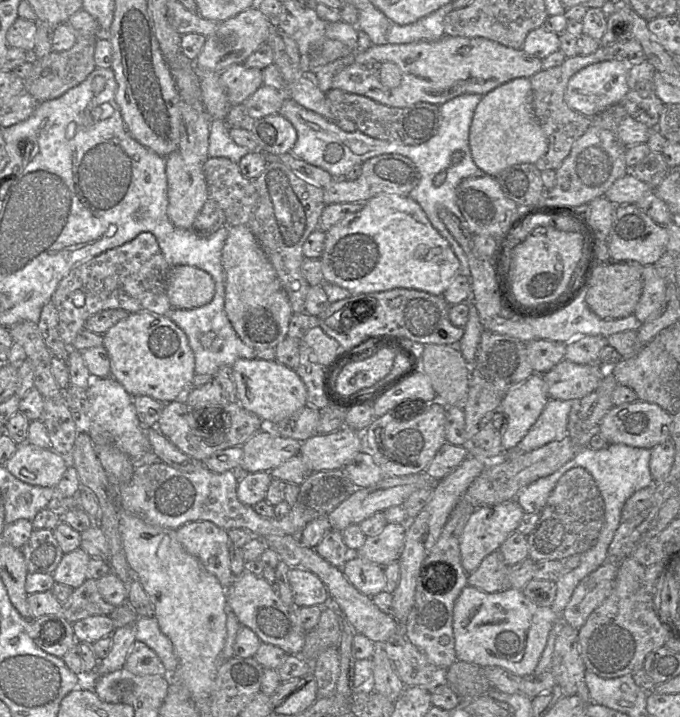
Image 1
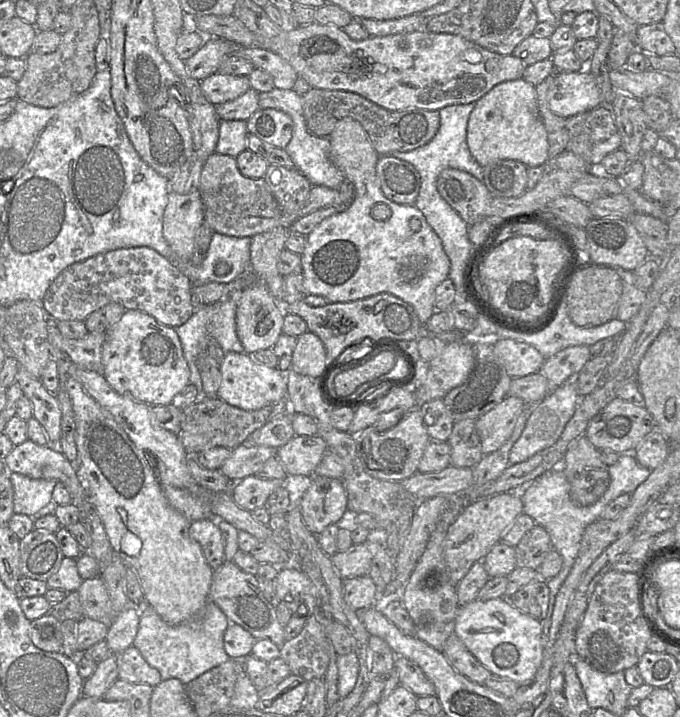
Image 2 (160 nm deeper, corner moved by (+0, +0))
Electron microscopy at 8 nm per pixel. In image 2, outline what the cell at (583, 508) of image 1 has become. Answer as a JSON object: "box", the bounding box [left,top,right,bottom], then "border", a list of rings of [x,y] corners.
{"box":[515,524,553,570],"border":[[[535,524],[515,546],[517,567],[537,570],[547,553],[553,549],[548,532]]]}

